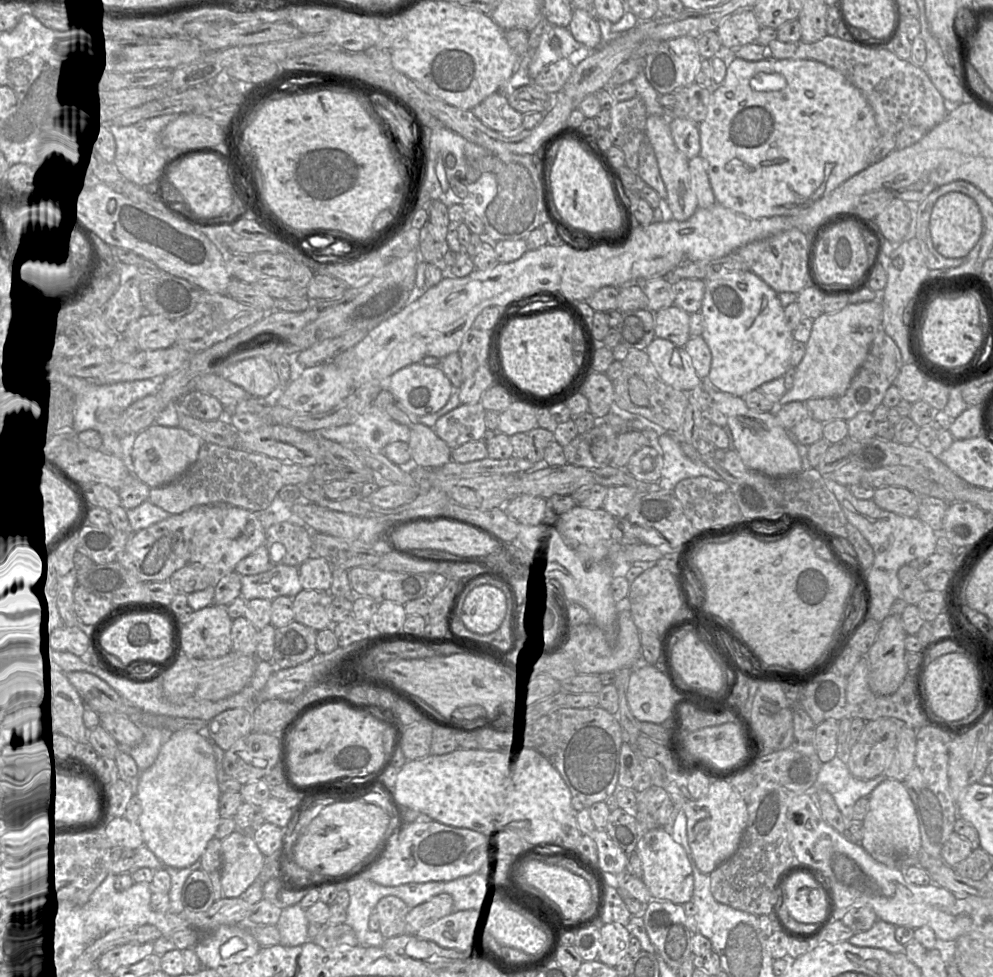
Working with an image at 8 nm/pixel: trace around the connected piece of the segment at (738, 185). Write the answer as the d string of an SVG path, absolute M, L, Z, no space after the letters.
M738 57L729 59L726 76L723 82L713 89L706 117L698 124L698 128L699 156L705 161L717 204L750 218L793 215L810 208L870 165L870 154L882 135L874 112L863 93L837 70L810 59L764 59L760 61L749 61Z

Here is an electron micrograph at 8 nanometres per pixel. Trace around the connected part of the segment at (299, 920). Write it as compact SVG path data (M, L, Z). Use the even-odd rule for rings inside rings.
M298 904L282 909L275 926L281 937L281 945L301 946L309 941L305 910Z

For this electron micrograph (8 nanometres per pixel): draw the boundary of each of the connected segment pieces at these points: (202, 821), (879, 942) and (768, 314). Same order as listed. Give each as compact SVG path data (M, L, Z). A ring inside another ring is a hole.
M205 733L168 734L154 763L141 772L134 785L141 804L138 826L146 846L164 867L190 868L198 863L214 838L220 820L221 795L211 741Z
M877 919L869 930L857 932L848 941L859 947L882 948L890 953L902 953L904 945L897 940L895 932L894 924Z
M732 271L704 281L701 337L712 355L707 379L713 387L742 398L761 385L783 377L790 368L795 340L786 325L778 293L751 271Z

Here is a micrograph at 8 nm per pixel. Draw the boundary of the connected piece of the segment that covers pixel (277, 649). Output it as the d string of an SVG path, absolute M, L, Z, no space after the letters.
M295 620L276 628L274 654L271 659L275 670L294 667L313 658L318 653L317 632Z

